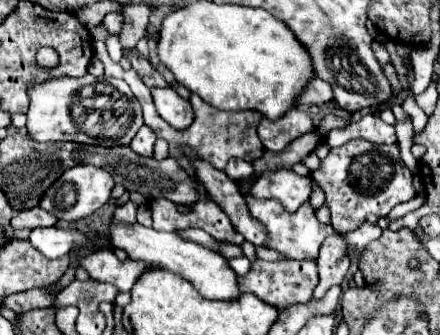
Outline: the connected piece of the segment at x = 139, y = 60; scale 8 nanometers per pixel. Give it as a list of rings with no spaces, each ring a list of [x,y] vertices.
[[[131,51],[131,53],[127,55],[127,59],[131,61],[133,69],[141,75],[143,83],[145,83],[149,89],[153,89],[153,87],[165,87],[165,85],[167,85],[165,79],[161,77],[161,73],[159,73],[143,55],[139,55],[137,51]]]

